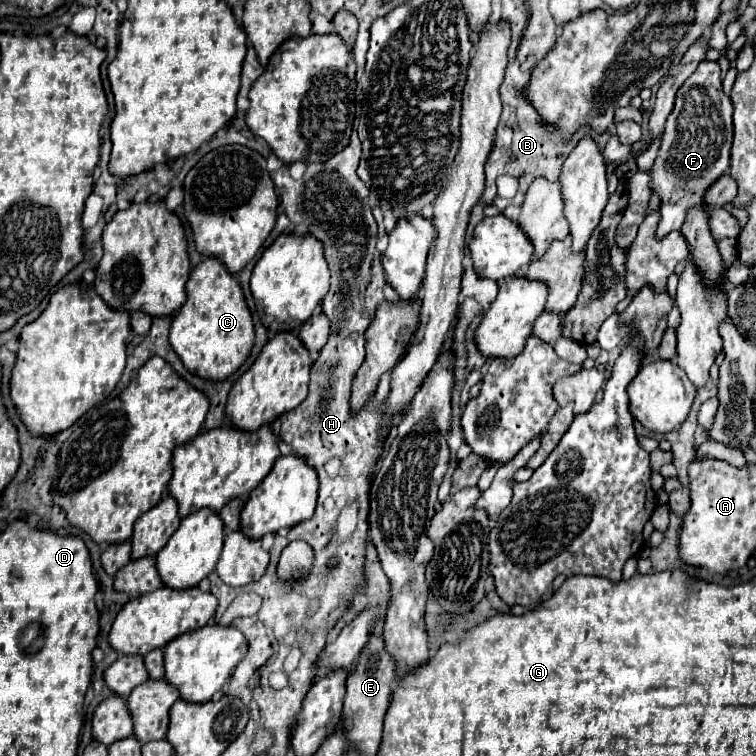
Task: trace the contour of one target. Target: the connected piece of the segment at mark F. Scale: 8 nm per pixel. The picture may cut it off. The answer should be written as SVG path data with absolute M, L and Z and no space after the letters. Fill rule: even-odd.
M705 60L679 88L675 106L667 118L663 146L653 164L651 190L655 190L661 198L657 236L681 230L687 206L691 206L699 194L705 194L705 190L729 168L731 142L731 98L723 94L719 64Z

